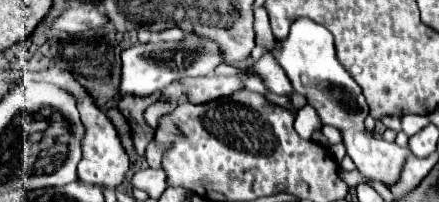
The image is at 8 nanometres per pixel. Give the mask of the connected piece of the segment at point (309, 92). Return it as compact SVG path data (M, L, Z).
M298 18L290 28L288 38L282 42L276 42L276 48L272 50L272 54L276 56L276 60L288 74L294 90L298 94L302 94L310 106L316 108L320 122L330 124L340 130L346 154L354 160L356 168L364 176L380 180L384 184L396 182L410 150L400 148L396 142L378 144L378 140L366 132L366 128L364 128L364 118L368 116L366 100L362 98L360 86L344 70L344 66L336 60L332 34L324 26L312 22L310 18Z

